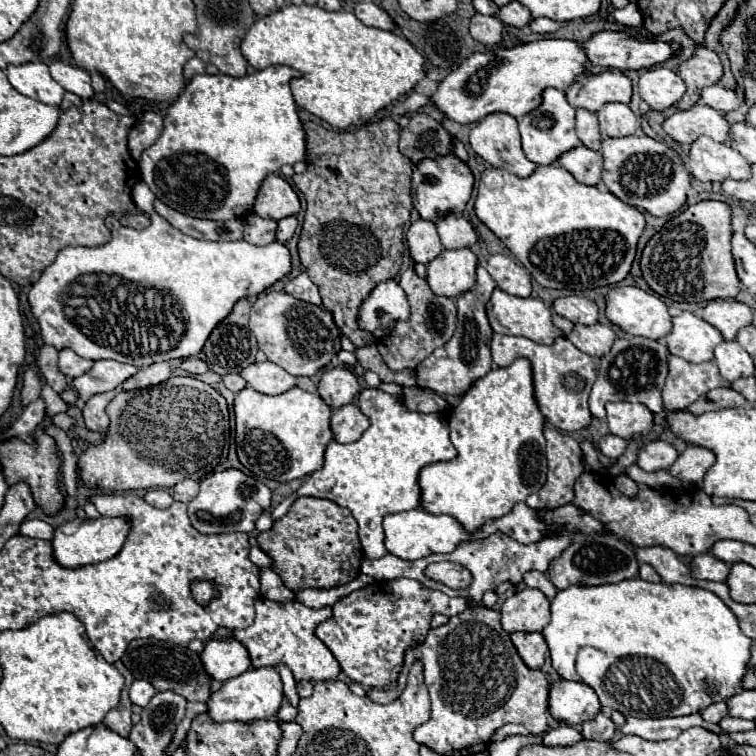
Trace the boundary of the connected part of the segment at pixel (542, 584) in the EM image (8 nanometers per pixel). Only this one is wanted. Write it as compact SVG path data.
M530 571L530 573L526 573L524 575L524 583L528 585L528 587L532 587L532 589L538 589L538 591L542 591L548 599L554 599L554 595L556 595L556 587L550 583L550 579L544 575L544 573L540 573L540 571Z

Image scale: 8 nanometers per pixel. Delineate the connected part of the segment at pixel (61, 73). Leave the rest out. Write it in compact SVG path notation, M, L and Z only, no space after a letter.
M54 61L50 65L50 75L66 91L70 91L82 99L90 99L94 95L92 85L90 85L90 75L80 67L74 67L74 65L68 65L62 61Z

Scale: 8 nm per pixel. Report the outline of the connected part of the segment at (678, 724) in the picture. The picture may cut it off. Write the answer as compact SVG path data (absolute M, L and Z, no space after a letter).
M692 713L686 717L662 717L662 719L628 717L620 731L624 735L638 735L638 737L648 739L648 741L668 741L668 739L676 739L682 731L686 731L690 727L704 727L708 731L722 733L722 729L718 725L706 723L700 717L700 713Z

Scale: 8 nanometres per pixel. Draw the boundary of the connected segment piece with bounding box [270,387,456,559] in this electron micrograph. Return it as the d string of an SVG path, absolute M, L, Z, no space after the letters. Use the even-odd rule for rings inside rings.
M368 387L358 395L356 407L368 417L370 427L354 443L342 445L332 441L326 449L324 467L312 473L308 481L304 481L298 491L286 497L270 515L274 519L284 517L298 497L330 499L352 511L354 519L358 521L358 535L366 557L380 559L388 553L384 547L382 529L384 515L416 509L420 505L420 469L428 463L454 459L456 449L448 435L448 421L440 413L408 411L402 395L388 395L382 389Z

